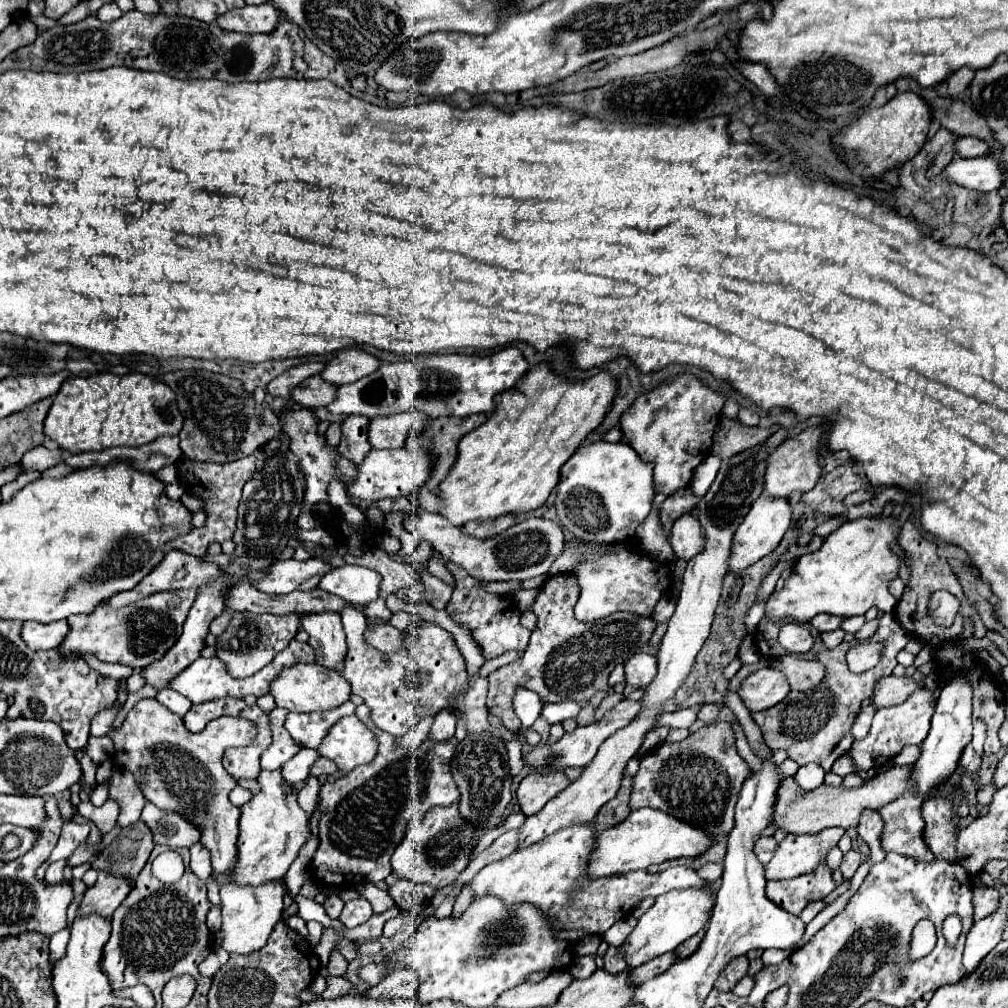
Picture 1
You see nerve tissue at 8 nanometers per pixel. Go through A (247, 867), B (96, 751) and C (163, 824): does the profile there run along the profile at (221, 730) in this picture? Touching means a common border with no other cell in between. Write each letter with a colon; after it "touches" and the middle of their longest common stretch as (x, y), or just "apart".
A: touches (236, 841)
B: touches (113, 745)
C: touches (181, 813)

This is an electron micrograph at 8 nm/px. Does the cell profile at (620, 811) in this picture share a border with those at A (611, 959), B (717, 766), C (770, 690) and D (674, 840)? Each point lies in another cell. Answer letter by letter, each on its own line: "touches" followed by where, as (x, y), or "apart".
A: apart
B: touches (629, 795)
C: apart
D: touches (615, 824)

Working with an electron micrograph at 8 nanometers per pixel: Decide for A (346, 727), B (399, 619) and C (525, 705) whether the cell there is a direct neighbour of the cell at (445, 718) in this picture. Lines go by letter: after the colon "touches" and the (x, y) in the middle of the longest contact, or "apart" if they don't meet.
A: apart
B: apart
C: apart

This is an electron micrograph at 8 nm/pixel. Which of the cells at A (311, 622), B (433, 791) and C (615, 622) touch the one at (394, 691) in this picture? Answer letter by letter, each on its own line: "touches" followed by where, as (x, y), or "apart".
A: touches (345, 641)
B: touches (386, 732)
C: touches (486, 695)

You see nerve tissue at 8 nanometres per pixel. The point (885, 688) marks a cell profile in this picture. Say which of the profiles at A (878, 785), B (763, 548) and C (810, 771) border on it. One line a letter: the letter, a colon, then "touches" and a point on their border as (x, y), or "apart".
A: apart
B: apart
C: apart

